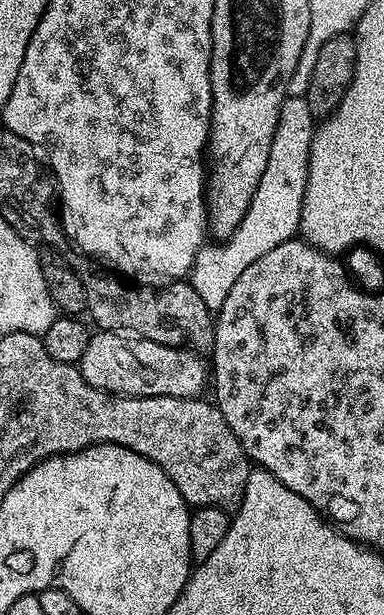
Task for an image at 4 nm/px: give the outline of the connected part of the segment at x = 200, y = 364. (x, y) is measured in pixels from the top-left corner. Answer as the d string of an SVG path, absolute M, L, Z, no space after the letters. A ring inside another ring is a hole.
M99 330L92 335L89 346L85 346L85 354L81 354L77 367L85 382L89 382L89 386L97 386L97 390L115 392L118 396L198 397L202 393L199 391L209 384L208 361L199 356L202 355L198 351L187 346L172 346L148 340L146 336Z

